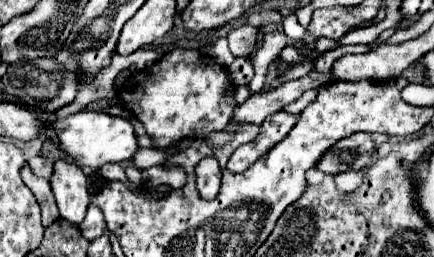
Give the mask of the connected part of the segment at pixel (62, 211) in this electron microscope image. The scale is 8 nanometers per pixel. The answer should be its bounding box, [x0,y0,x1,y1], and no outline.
[51,160,89,224]

